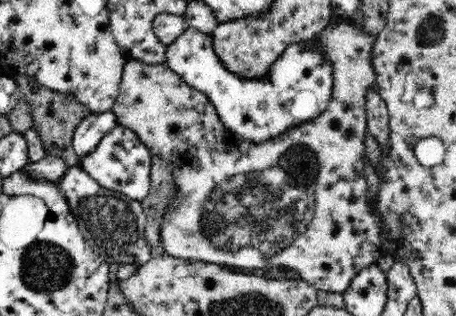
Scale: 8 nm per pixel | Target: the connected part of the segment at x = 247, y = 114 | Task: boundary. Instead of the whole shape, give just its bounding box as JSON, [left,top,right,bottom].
[166,28,333,142]

